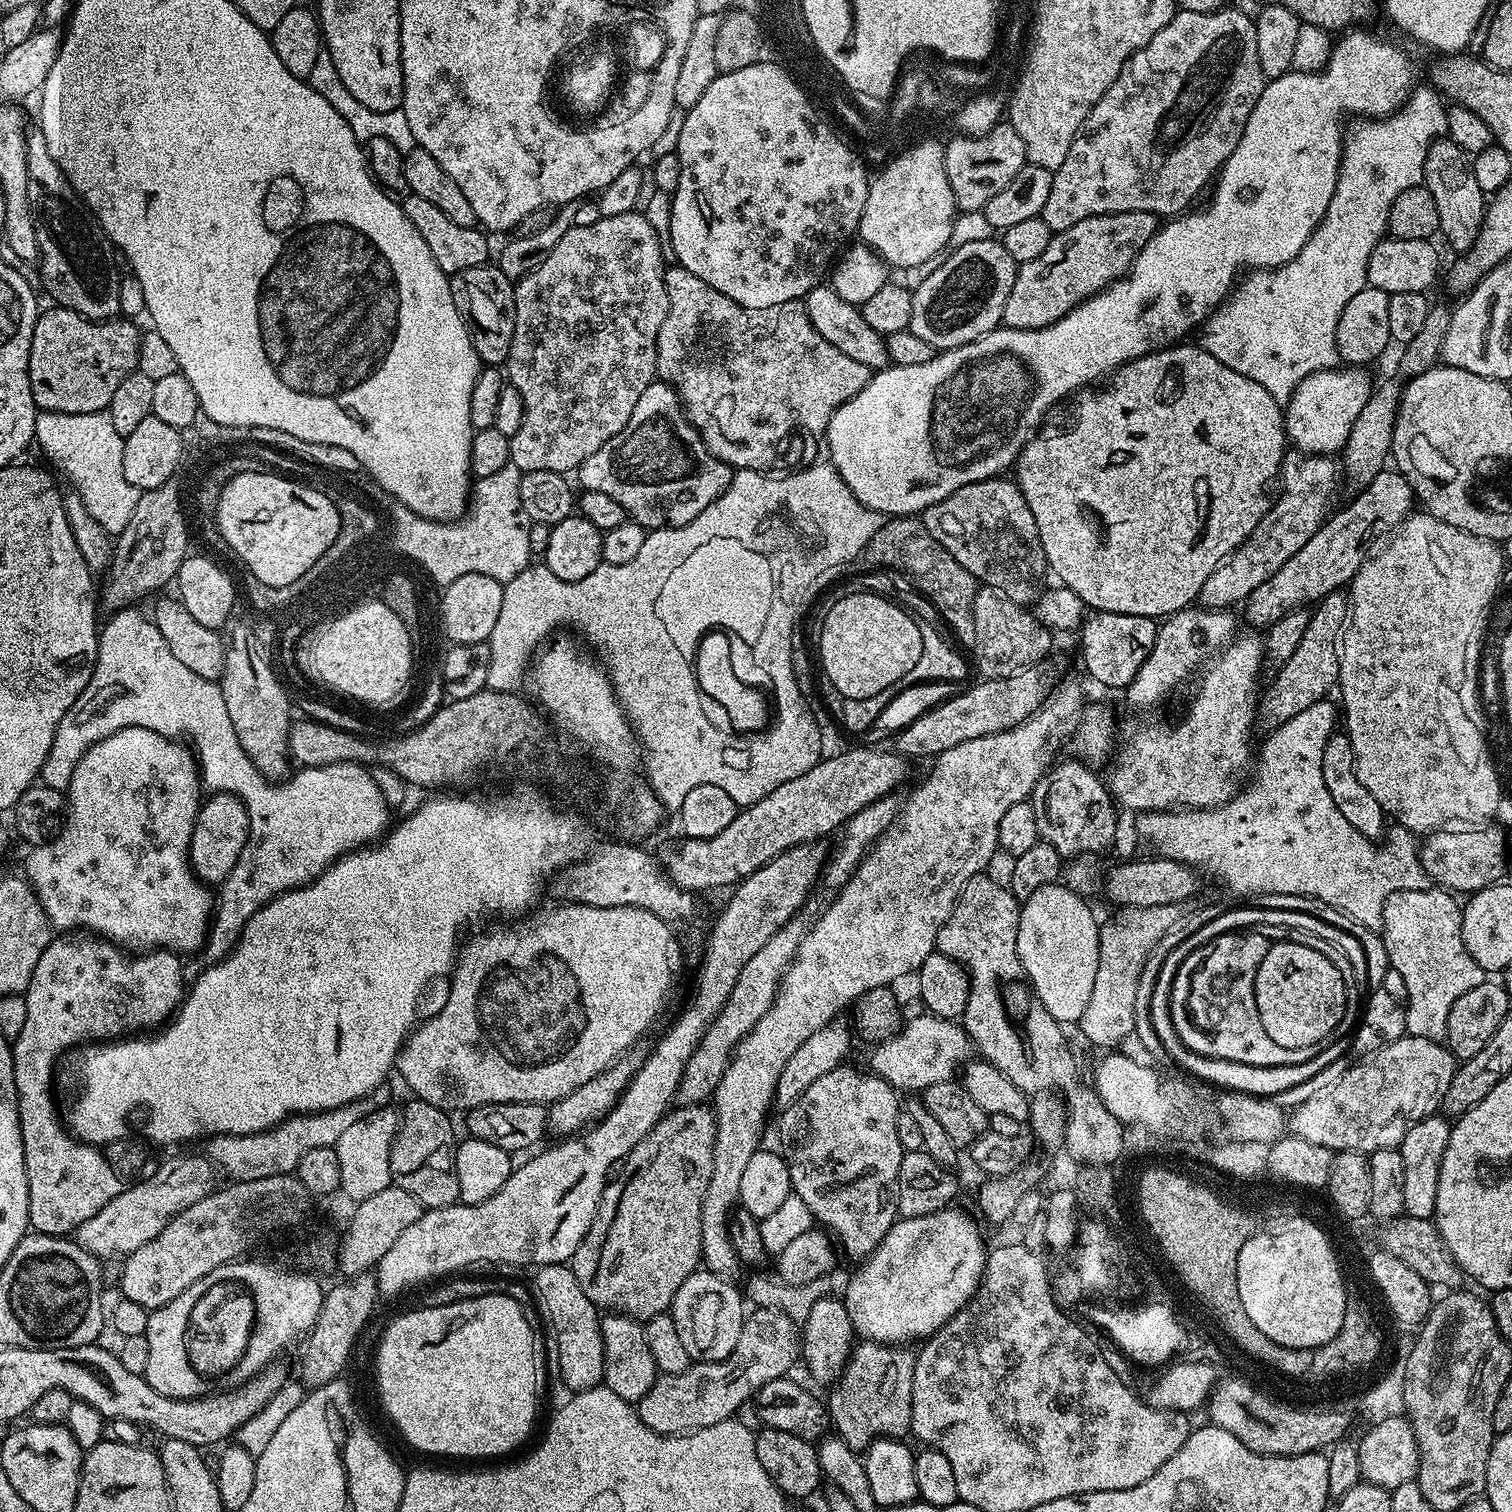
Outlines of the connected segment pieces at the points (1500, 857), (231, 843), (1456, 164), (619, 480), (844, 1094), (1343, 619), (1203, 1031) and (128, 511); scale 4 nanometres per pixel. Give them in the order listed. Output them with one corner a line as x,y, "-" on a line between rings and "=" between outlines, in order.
1482,826
1477,830
1437,830
1423,841
1420,861
1429,881
1435,882
1453,893
1471,894
1503,881
1504,876
1504,832
1500,828
=
217,792
208,799
201,803
200,813
197,814
194,822
194,830
188,847
188,862
197,880
208,886
213,886
212,884
220,886
234,870
246,846
250,818
246,806
238,796
=
1441,138
1430,146
1426,154
1423,187
1428,188
1430,194
1434,194
1434,202
1438,206
1439,233
1445,236
1456,253
1471,251
1483,224
1481,220
1476,220
1476,214
1472,220
1472,208
1486,208
1486,193
1474,179
1469,157
1452,140
=
653,382
642,390
630,422
580,464
578,477
585,489
602,490
602,494
614,498
646,530
684,527
728,489
734,475
729,465
707,450
701,451
699,460
688,449
688,440
695,441
697,436
684,415
676,389
670,384
=
847,1066
830,1070
826,1074
822,1074
822,1078
818,1078
800,1097
780,1112
782,1114
780,1116
781,1146
779,1145
779,1147
782,1149
784,1159
788,1162
788,1173
790,1174
793,1193
812,1212
813,1221
827,1229
834,1237
835,1243
839,1247
841,1244
844,1247
845,1254
853,1256
856,1262
863,1261
879,1246
884,1235
892,1229
892,1225
898,1219
894,1189
896,1187
896,1179
898,1178
898,1166
902,1162
905,1153
904,1147
898,1142
898,1130
896,1129
896,1113
898,1111
898,1105
896,1105
896,1096
898,1097
897,1089
891,1088
881,1076
865,1072
855,1072
854,1069
847,1068
=
1343,591
1332,592
1318,601
1311,614
1310,626
1306,626
1302,642
1298,642
1298,650
1294,650
1288,661
1275,669
1276,677
1269,688
1267,685
1266,695
1259,701
1256,719
1261,733
1273,732
1278,726
1290,722
1290,718
1302,714
1306,706
1314,706
1314,702
1325,699
1328,691
1337,687
1340,679
1340,645
1350,619
1349,597
=
1244,930
1239,934
1225,934
1217,937
1216,940
1206,942
1182,962
1172,983
1171,1014
1173,1030
1190,1051
1196,1052
1199,1056
1211,1056
1213,1060
1233,1060
1260,1067
1301,1064
1316,1057
1317,1049
1310,1046
1301,1048
1278,1046
1278,1042
1274,1042
1274,1038
1266,1034
1266,1026
1262,1026
1262,1018
1258,1018
1256,971
1265,951
1265,941
1259,934
1253,930
=
41,411
36,418
35,443
72,479
75,495
86,506
86,510
110,534
119,534
126,530
130,518
136,509
140,492
130,482
126,482
126,474
122,474
122,454
124,453
124,437
114,430
114,422
107,411
94,414
62,414
61,412

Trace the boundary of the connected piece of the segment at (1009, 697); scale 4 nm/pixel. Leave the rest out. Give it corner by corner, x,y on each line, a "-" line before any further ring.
1036,670
1015,672
1012,676
979,681
973,688
955,694
935,704
929,712
923,712
914,722
910,722
897,732
894,737
895,751
905,758
912,756
941,756
953,746
962,746
962,742
970,742
970,738
982,738
986,734
998,734
1002,730
1010,730
1030,718
1040,708
1050,691
1047,684

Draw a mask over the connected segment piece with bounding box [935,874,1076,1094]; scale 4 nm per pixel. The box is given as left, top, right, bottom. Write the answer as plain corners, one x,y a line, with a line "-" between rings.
988,874
970,878
956,899
954,910
950,910
950,918
938,930
935,951
951,960
963,964
968,972
968,1001
962,1017
962,1027
968,1033
975,1051
983,1059
989,1060
1018,1090
1029,1094
1055,1093
1055,1088
1072,1088
1076,1084
1076,1060
1068,1049
1068,1040
1056,1036
1052,1032
1061,1030
1062,1024
1051,1018
1044,1018
1041,1024
1028,1024
1035,1012
1044,1012
1044,1006
1036,996
1032,981
1024,972
1023,964
1018,954
1018,928
1021,901
1012,895
1007,887
1004,888
996,880
991,880

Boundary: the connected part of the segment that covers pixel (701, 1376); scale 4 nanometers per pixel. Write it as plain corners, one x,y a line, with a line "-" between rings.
757,1307
749,1311
744,1317
742,1334
738,1334
738,1346
735,1350
724,1360
715,1360
709,1364
696,1362
682,1373
661,1375
654,1382
652,1389
640,1399
640,1420
651,1432
656,1432
659,1436
682,1436
702,1430
706,1426
714,1426
723,1420
733,1419
737,1415
736,1411
747,1400
749,1403
755,1397
756,1391
766,1386
766,1382
774,1382
789,1375
788,1367
791,1366
792,1359
796,1360
798,1356
798,1336
795,1331
792,1333
792,1329
793,1322
773,1308

